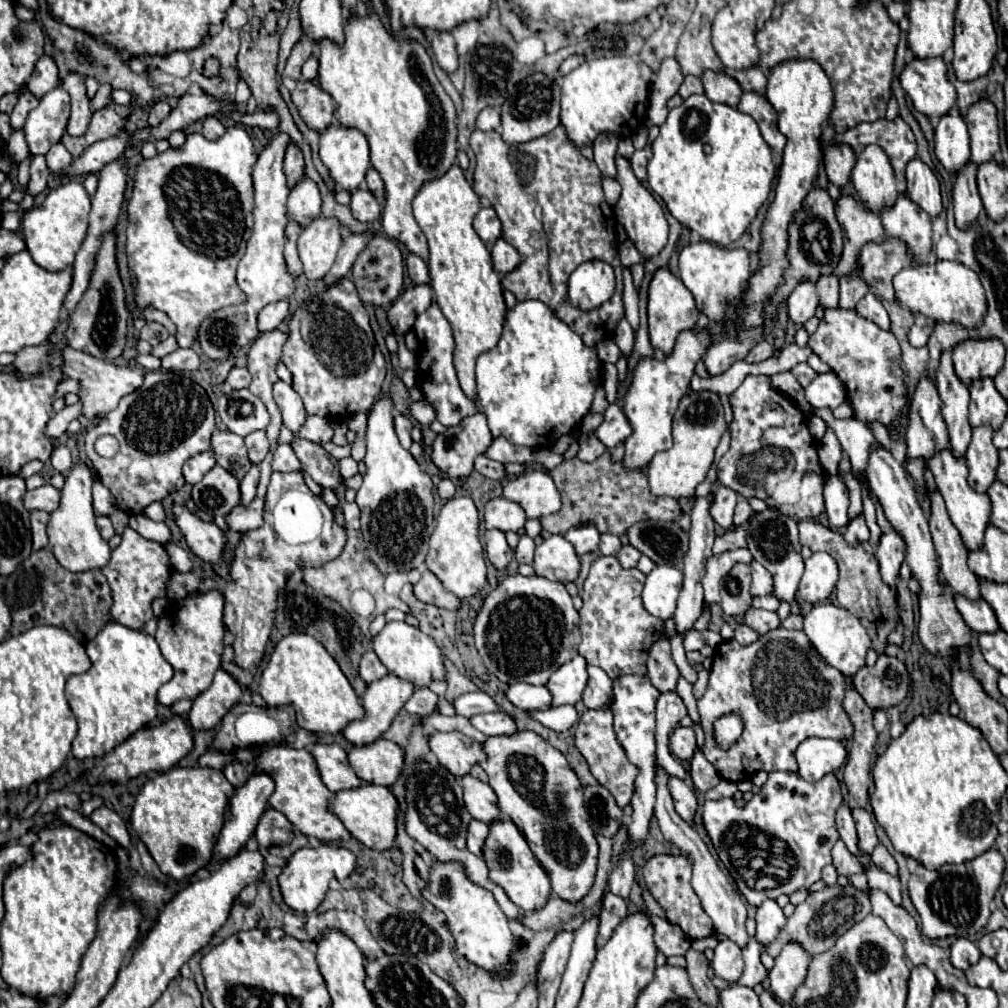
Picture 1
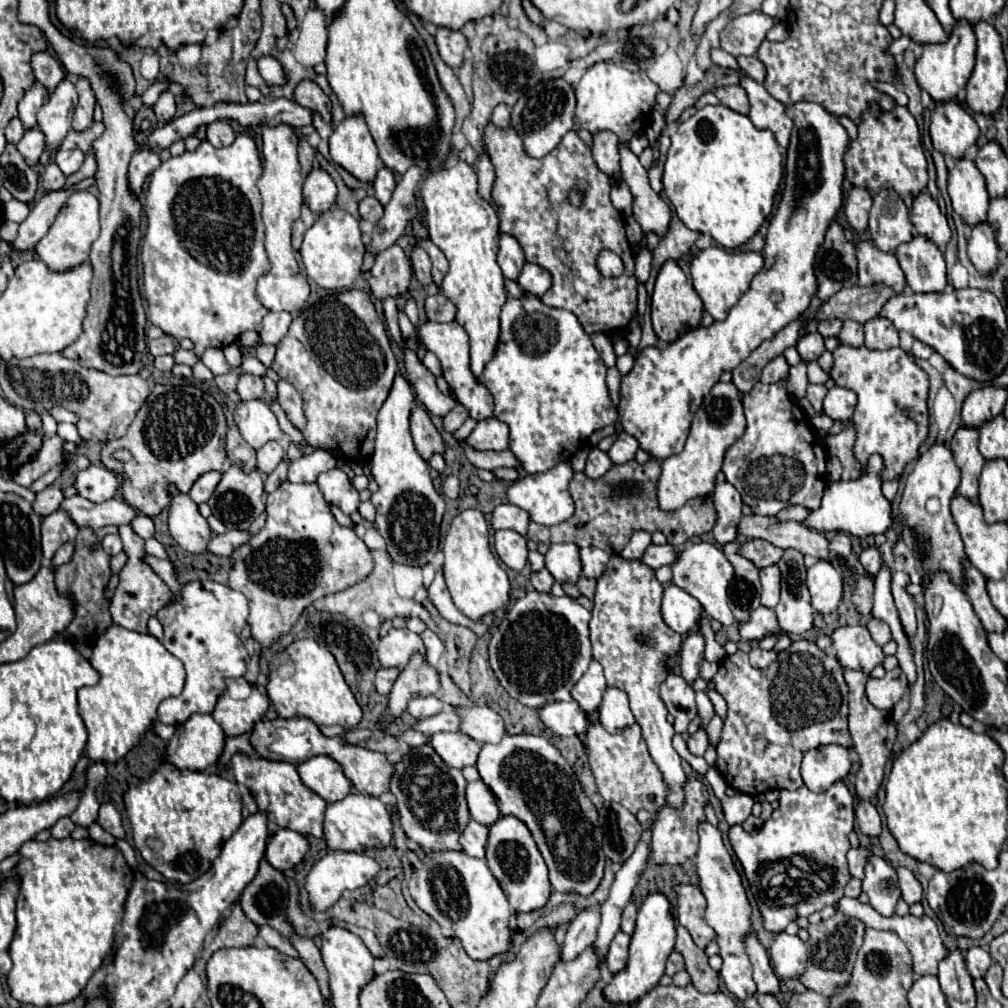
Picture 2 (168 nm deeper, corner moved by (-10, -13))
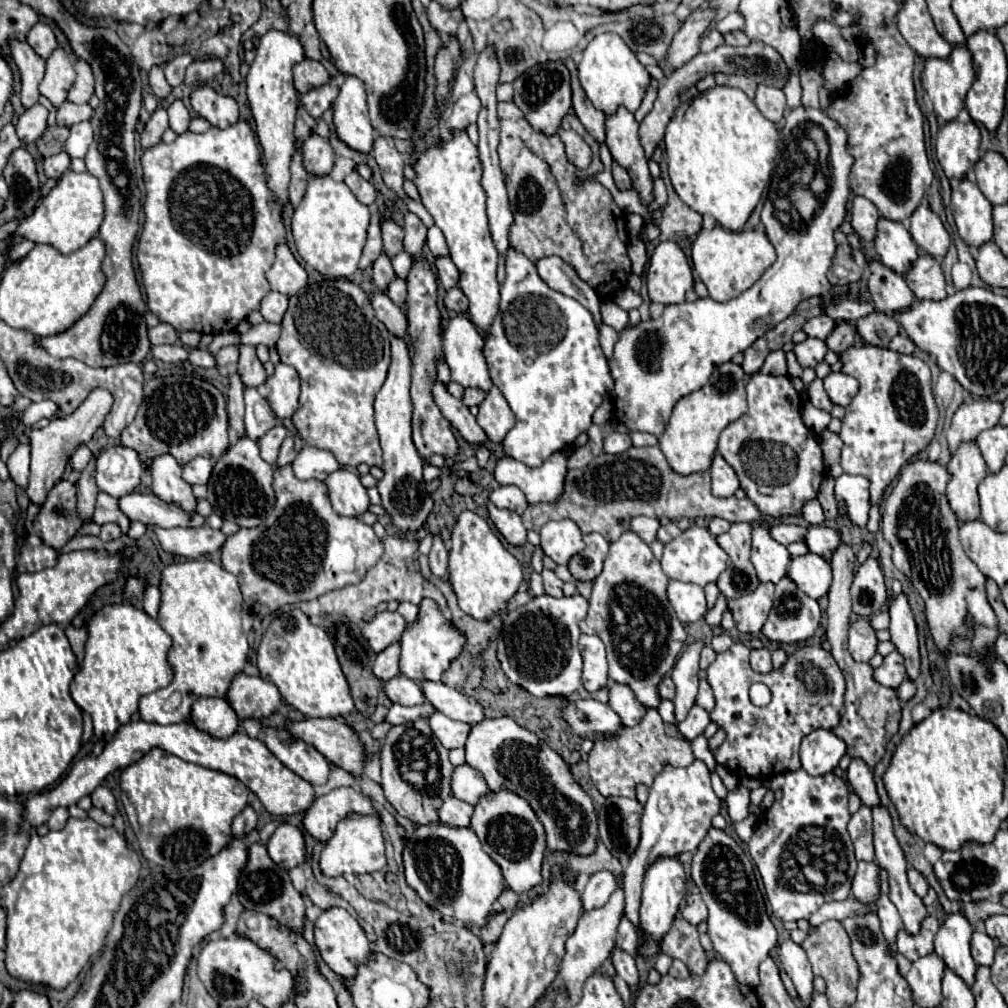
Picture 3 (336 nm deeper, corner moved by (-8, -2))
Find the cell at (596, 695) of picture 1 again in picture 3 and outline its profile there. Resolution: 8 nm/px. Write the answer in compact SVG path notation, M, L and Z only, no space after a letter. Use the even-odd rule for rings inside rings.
M611 684L607 704L613 712L617 712L623 726L635 726L645 712L645 708L635 700L631 688L627 688L627 684Z

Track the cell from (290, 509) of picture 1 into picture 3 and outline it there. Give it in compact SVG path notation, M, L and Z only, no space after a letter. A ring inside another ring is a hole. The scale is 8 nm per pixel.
M287 466L287 468L277 468L275 474L273 474L273 478L275 478L275 480L273 480L273 490L275 490L277 502L275 502L275 508L273 508L271 516L269 516L267 520L263 520L263 522L261 522L259 526L255 526L255 528L241 528L241 530L235 532L233 536L229 536L227 542L225 542L223 548L221 548L223 568L225 568L227 572L231 572L231 574L237 576L245 604L247 604L259 618L265 618L265 616L273 614L275 610L279 610L279 608L285 606L285 604L297 604L297 602L303 602L303 600L315 600L315 598L319 598L321 594L331 592L331 590L335 590L335 588L343 588L343 586L347 586L347 584L357 584L357 582L367 574L367 570L379 562L379 556L383 554L383 544L381 544L381 540L375 536L375 532L373 532L371 526L359 522L357 518L339 516L339 514L331 508L331 502L327 500L327 486L325 486L323 482L319 482L319 480L299 480L299 478L295 478L295 474L291 472L291 466Z

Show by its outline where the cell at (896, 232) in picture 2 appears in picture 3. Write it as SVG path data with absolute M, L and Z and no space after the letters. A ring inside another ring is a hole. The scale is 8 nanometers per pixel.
M879 218L877 222L875 248L879 252L881 262L899 274L905 274L909 264L919 254L919 246L915 244L907 226L903 222L887 218Z

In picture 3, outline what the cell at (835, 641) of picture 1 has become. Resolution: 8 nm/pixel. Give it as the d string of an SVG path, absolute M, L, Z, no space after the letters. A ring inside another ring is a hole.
M859 618L849 626L849 652L857 662L869 662L877 652L877 642L867 618Z

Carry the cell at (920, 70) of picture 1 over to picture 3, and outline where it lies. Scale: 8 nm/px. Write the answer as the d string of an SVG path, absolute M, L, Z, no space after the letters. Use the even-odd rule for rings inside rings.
M943 122L935 138L937 158L949 180L961 180L969 168L979 160L981 134L975 122Z

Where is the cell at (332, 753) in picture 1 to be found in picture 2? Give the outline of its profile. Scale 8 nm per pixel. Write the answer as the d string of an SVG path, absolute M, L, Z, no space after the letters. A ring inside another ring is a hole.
M327 755L311 757L297 765L297 773L307 789L317 793L327 803L341 801L353 791L353 785L341 771L341 765Z

